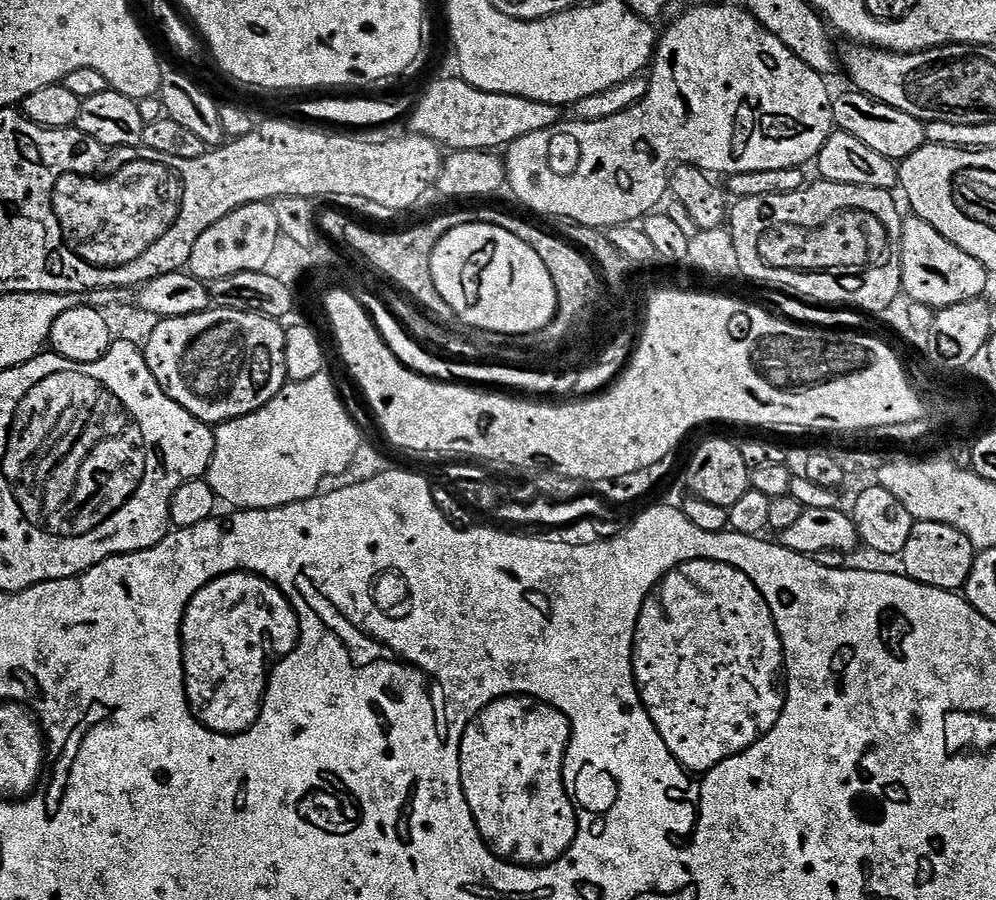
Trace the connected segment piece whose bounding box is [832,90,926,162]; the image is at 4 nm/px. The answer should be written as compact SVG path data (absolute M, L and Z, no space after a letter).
M855 90L839 94L833 99L832 119L833 123L843 132L865 142L866 146L878 151L883 157L888 157L897 162L917 151L925 144L925 132L923 121L914 118L904 111L894 110L884 103L878 103L870 99L864 93Z

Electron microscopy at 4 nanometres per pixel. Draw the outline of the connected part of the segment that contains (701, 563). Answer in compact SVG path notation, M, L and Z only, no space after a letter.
M704 556L676 560L672 568L664 568L664 572L660 572L660 576L656 576L656 580L648 584L644 596L640 596L632 636L628 639L628 669L630 675L634 677L634 690L638 698L642 698L642 706L646 714L650 714L650 722L654 722L654 730L658 730L658 738L666 742L670 754L678 761L680 767L692 774L709 772L711 768L718 766L718 762L739 752L745 752L752 743L765 736L775 726L784 709L785 689L782 687L782 681L786 676L784 651L776 623L770 614L770 606L766 606L766 598L762 598L762 590L758 590L758 586L754 586L748 575L740 570L740 564L731 564L729 560L714 562L714 558Z

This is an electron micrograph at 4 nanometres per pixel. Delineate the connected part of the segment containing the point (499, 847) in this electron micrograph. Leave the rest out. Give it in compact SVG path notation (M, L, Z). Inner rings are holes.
M500 692L500 696L488 696L468 720L464 720L464 728L460 728L460 740L456 740L456 780L460 780L460 796L464 796L464 808L468 808L468 820L472 820L472 828L476 828L476 840L484 844L484 852L496 860L496 864L504 864L504 868L516 868L516 872L548 872L548 868L556 868L560 864L560 856L572 856L572 848L576 848L576 840L580 840L580 816L588 812L580 800L576 800L576 792L572 792L572 784L568 784L568 756L572 756L570 741L576 740L576 724L572 724L572 716L560 708L560 704L552 704L552 700L544 700L544 696L536 696L536 692Z

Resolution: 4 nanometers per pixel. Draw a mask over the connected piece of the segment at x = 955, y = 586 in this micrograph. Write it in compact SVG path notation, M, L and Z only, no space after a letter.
M918 520L913 523L902 555L906 560L906 574L914 582L959 593L967 585L978 550L962 530L954 530L954 526L946 526L942 522Z

